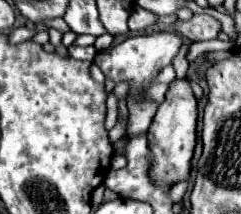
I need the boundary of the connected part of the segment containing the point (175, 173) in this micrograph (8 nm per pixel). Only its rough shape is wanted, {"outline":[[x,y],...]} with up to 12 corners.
{"outline":[[173,81],[147,131],[151,181],[189,177],[197,99]]}

